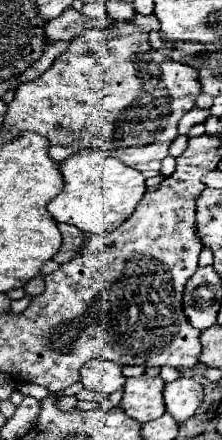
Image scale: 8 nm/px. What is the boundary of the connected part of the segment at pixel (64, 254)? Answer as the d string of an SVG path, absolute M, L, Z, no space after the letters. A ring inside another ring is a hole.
M58 224L58 228L62 232L62 246L60 246L60 252L54 256L54 260L58 264L66 264L82 248L82 244L84 244L84 232L78 230L76 226L70 226L70 224Z

